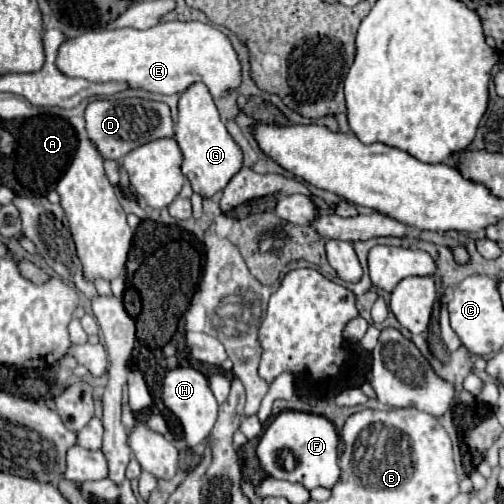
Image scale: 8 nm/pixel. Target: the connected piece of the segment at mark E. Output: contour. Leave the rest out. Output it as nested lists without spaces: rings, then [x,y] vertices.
[[[160,22],[148,30],[96,29],[70,36],[58,48],[56,66],[72,78],[80,76],[96,84],[126,82],[132,90],[156,94],[184,92],[190,84],[202,82],[212,96],[224,96],[240,84],[240,62],[230,40],[204,22]]]

